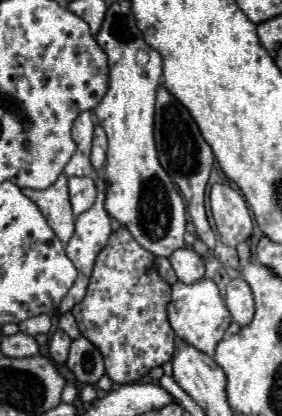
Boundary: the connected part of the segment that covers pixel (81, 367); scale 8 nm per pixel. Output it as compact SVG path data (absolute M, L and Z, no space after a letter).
M82 336L72 342L66 366L72 370L72 374L76 376L76 380L80 384L96 386L96 382L104 376L102 354L98 352L98 348L92 342L88 342Z

